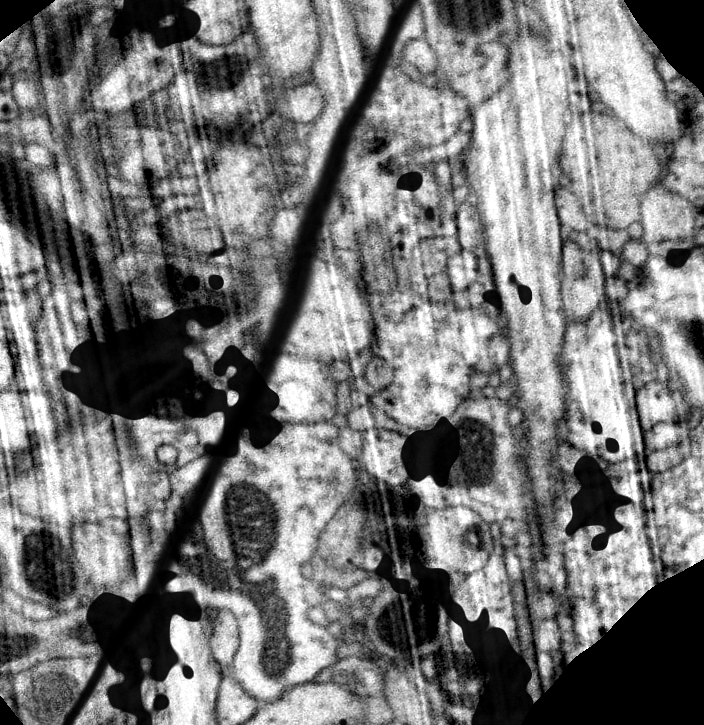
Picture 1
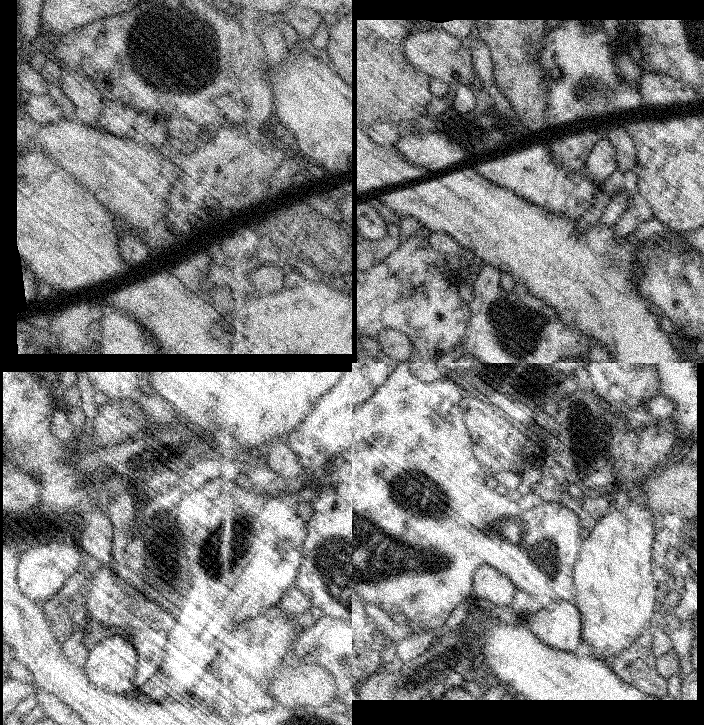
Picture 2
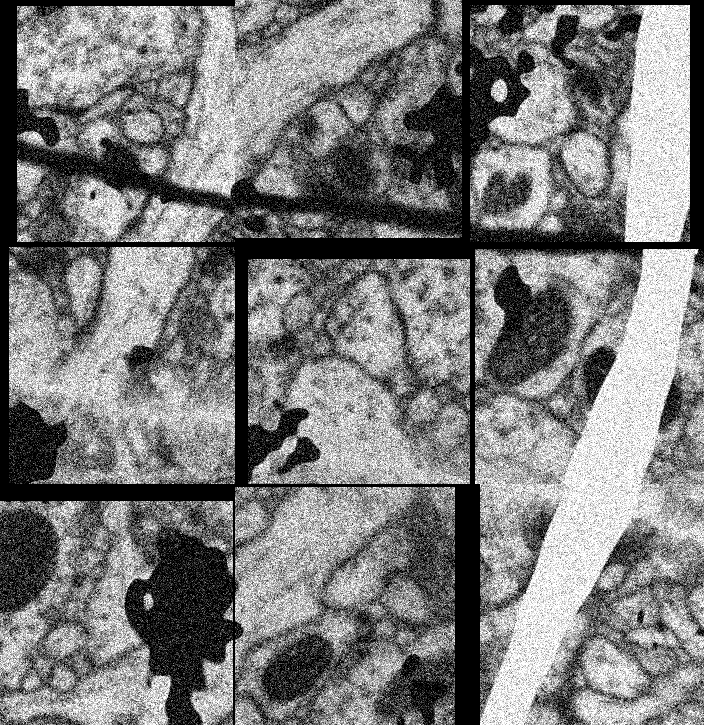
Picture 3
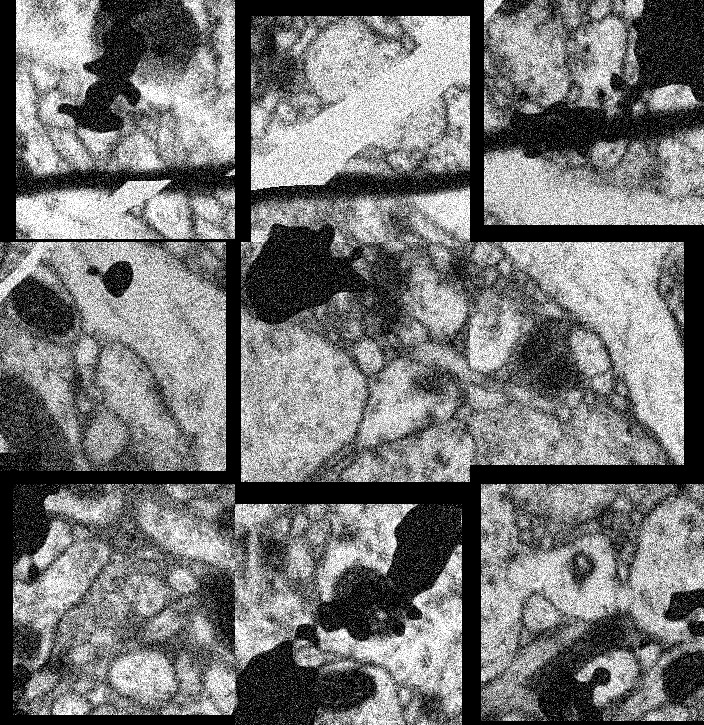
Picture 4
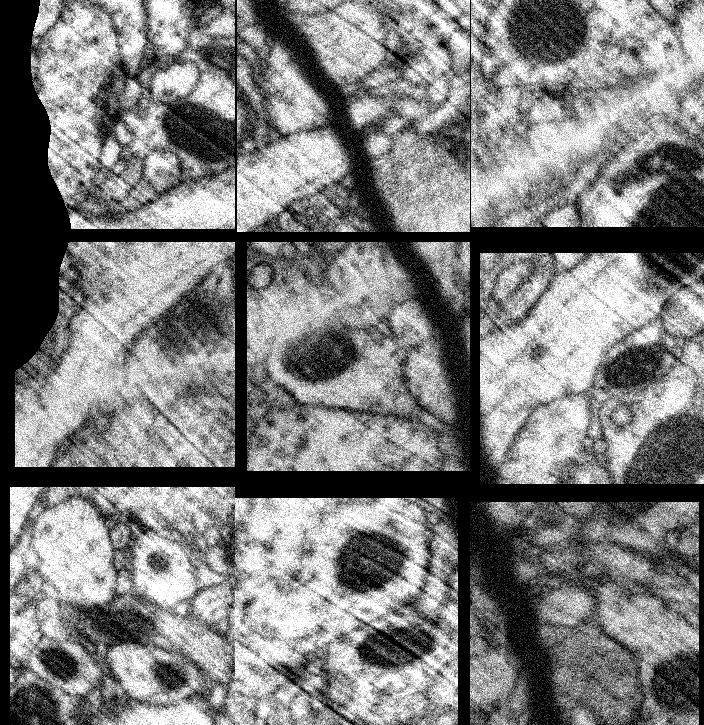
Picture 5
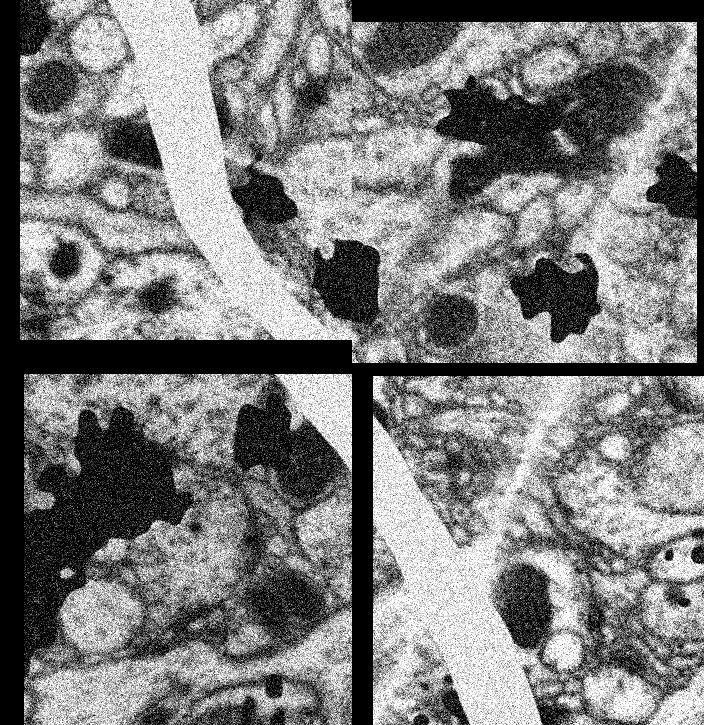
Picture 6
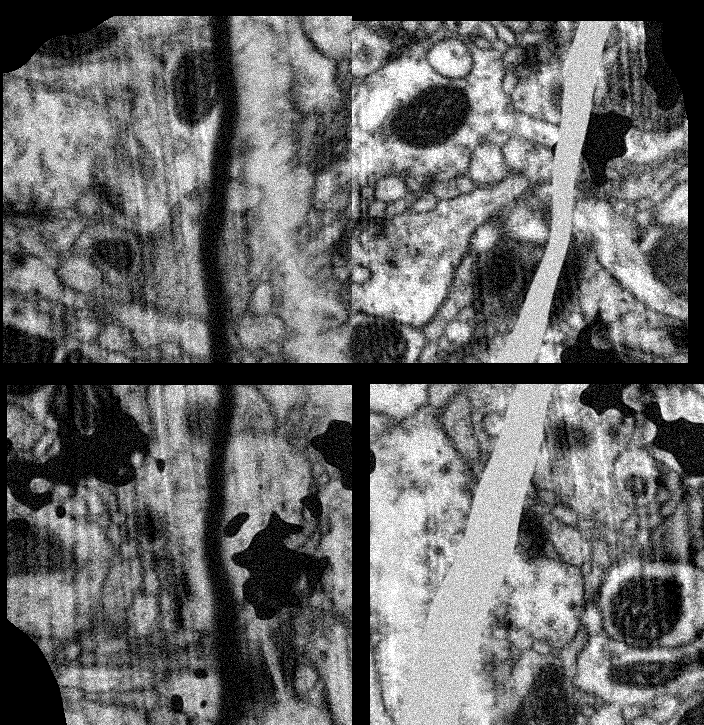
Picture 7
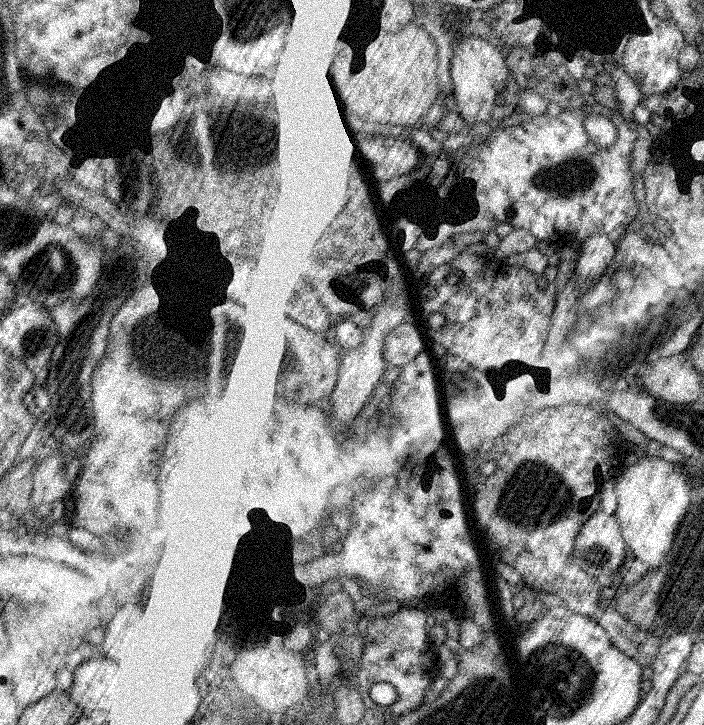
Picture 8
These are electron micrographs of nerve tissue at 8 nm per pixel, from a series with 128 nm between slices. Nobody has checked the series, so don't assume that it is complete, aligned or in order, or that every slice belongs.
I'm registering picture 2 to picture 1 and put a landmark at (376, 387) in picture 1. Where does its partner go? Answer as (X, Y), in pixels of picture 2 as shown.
(407, 358)

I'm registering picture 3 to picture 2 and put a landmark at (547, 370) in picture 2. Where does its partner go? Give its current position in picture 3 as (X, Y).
(352, 163)

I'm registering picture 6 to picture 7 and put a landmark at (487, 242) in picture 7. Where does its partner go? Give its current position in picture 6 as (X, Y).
(336, 621)

